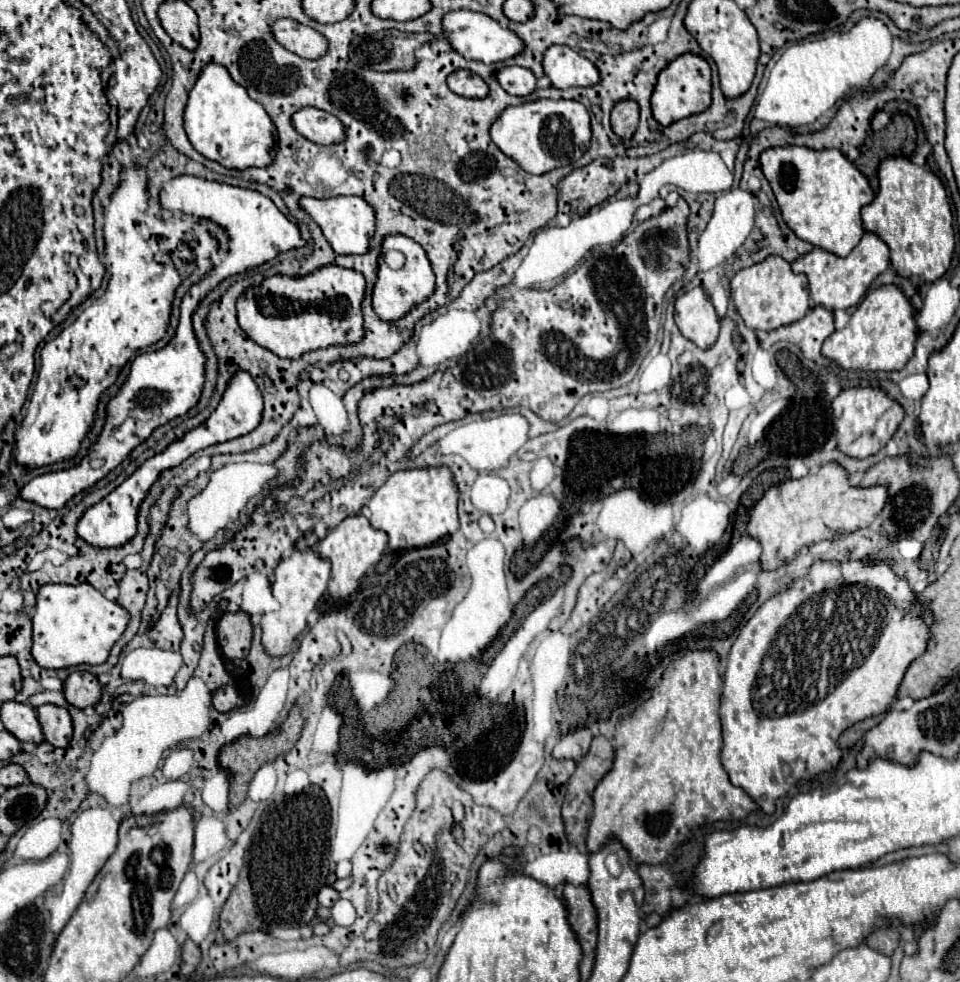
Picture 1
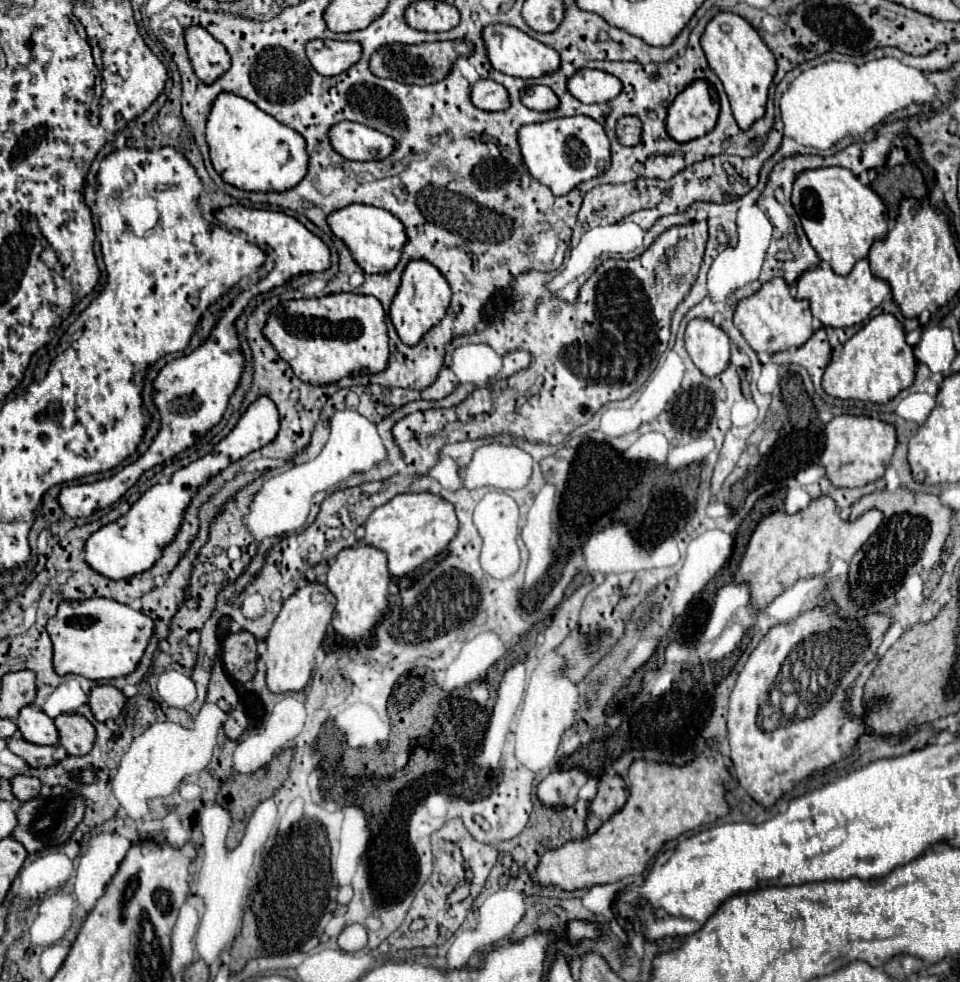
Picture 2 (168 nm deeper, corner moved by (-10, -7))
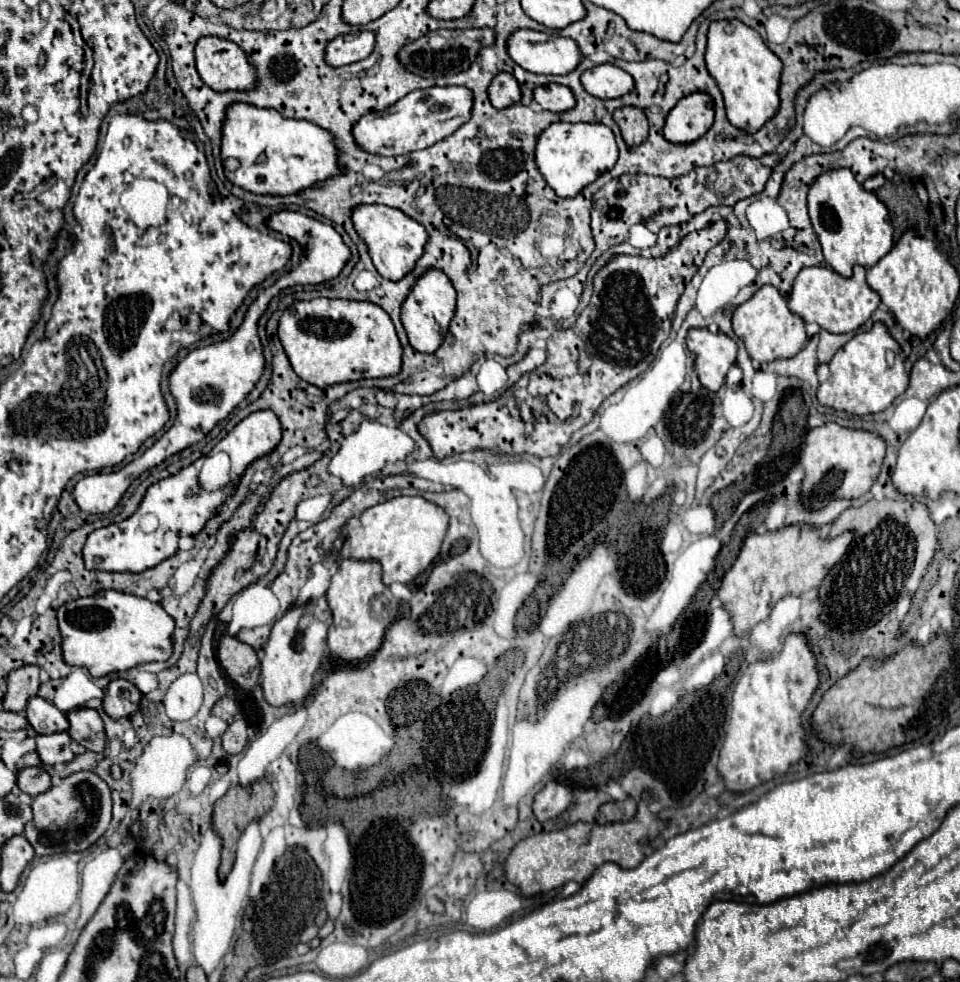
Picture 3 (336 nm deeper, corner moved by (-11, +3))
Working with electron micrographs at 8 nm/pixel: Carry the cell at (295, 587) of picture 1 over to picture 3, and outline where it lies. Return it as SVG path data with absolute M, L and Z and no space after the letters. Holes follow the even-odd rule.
M320 598L316 606L306 604L300 608L290 608L274 624L270 640L264 646L264 660L262 660L262 692L270 706L302 704L310 696L314 688L312 684L314 672L320 668L324 658L330 624L332 624L332 612L328 608L326 598Z

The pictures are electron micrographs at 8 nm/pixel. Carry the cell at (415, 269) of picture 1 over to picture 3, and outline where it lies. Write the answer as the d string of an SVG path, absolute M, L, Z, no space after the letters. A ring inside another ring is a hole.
M432 268L432 272L426 272L422 278L418 278L412 292L408 294L408 300L404 300L402 304L402 324L408 332L410 346L422 354L436 352L444 342L444 336L448 334L448 326L454 318L454 312L456 312L456 290L448 280L448 276L444 276L444 272L436 272Z

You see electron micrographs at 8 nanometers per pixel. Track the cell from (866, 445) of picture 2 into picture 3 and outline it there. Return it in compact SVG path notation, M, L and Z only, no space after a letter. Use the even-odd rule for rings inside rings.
M834 422L810 430L804 438L800 452L800 466L804 470L802 480L804 506L806 508L810 506L810 510L818 510L824 508L832 498L854 500L864 496L880 474L884 450L886 450L884 440L864 430L848 430Z

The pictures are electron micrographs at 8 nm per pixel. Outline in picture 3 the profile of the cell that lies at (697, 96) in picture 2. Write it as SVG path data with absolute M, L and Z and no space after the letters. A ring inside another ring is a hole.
M696 92L682 98L666 116L664 138L672 144L690 144L702 138L714 122L710 96Z

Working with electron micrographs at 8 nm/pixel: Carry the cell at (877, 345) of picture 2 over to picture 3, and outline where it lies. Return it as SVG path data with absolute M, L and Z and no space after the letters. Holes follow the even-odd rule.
M874 324L870 332L856 334L830 360L830 376L820 384L816 396L826 408L834 408L854 416L884 412L894 398L908 388L908 372L900 358L900 346L882 324Z

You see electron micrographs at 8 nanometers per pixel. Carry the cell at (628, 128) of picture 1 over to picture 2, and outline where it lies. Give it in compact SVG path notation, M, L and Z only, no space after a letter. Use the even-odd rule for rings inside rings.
M623 116L617 122L617 138L623 146L635 146L641 140L641 120L637 116Z

